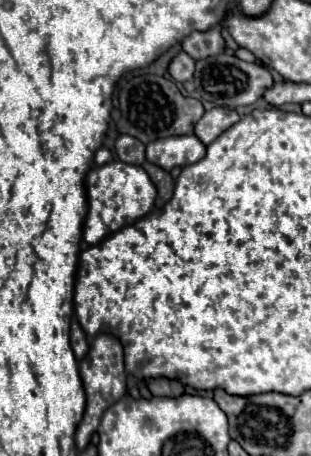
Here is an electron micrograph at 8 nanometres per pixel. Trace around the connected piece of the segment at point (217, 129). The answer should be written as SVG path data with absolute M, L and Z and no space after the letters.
M214 107L202 115L202 119L194 125L194 135L204 143L212 143L218 135L222 135L228 127L232 127L238 121L238 113L234 109L226 107Z

